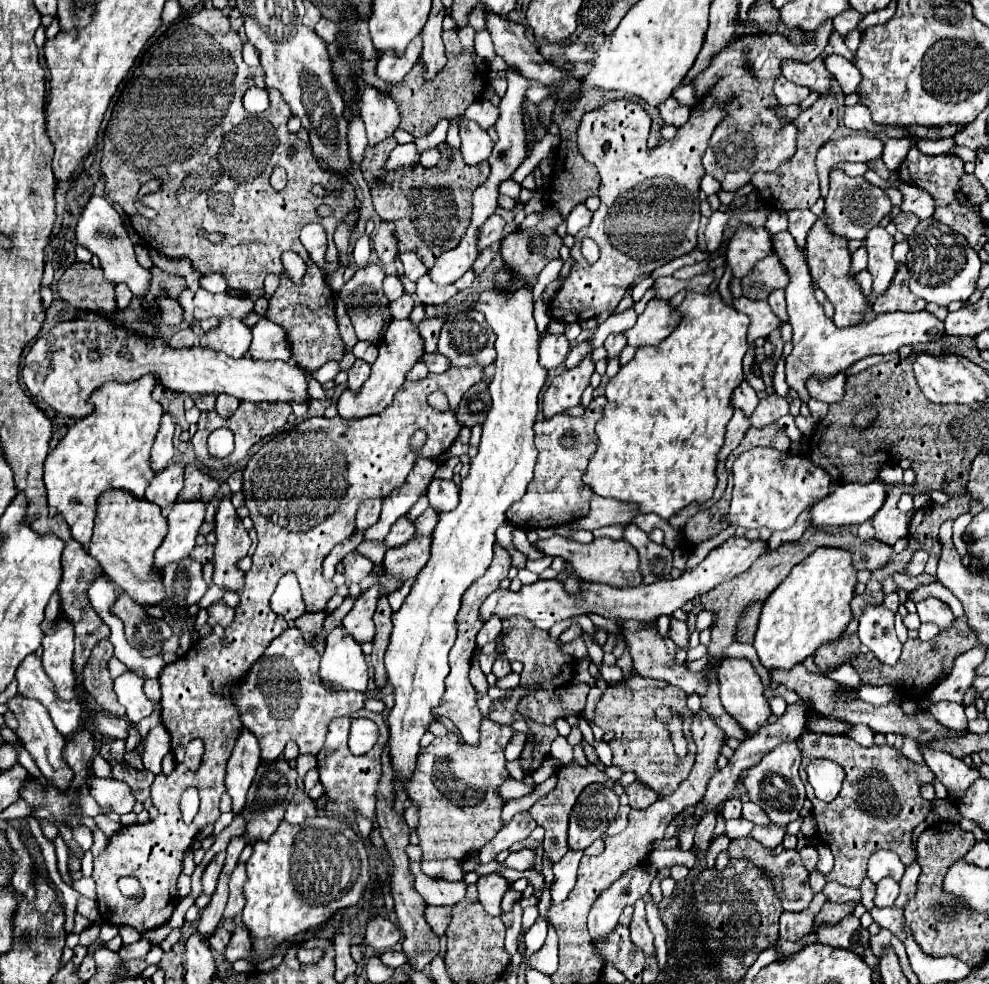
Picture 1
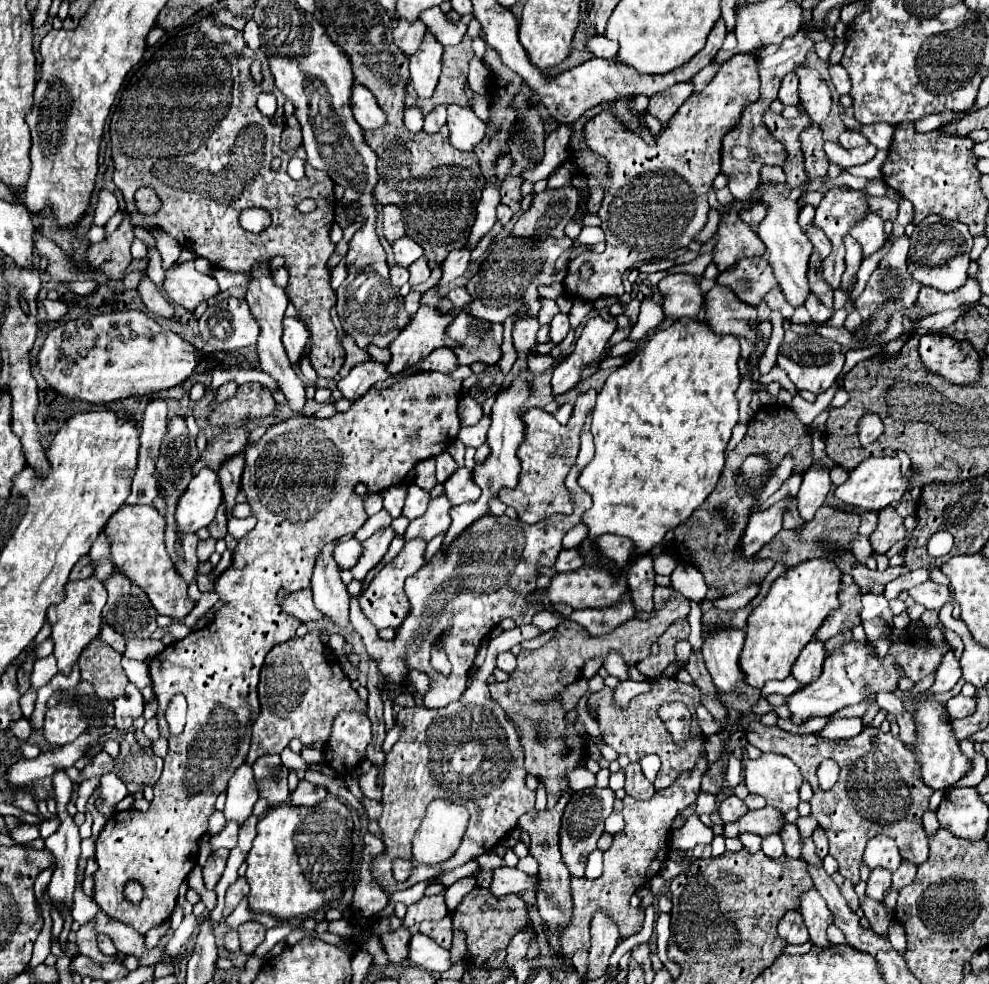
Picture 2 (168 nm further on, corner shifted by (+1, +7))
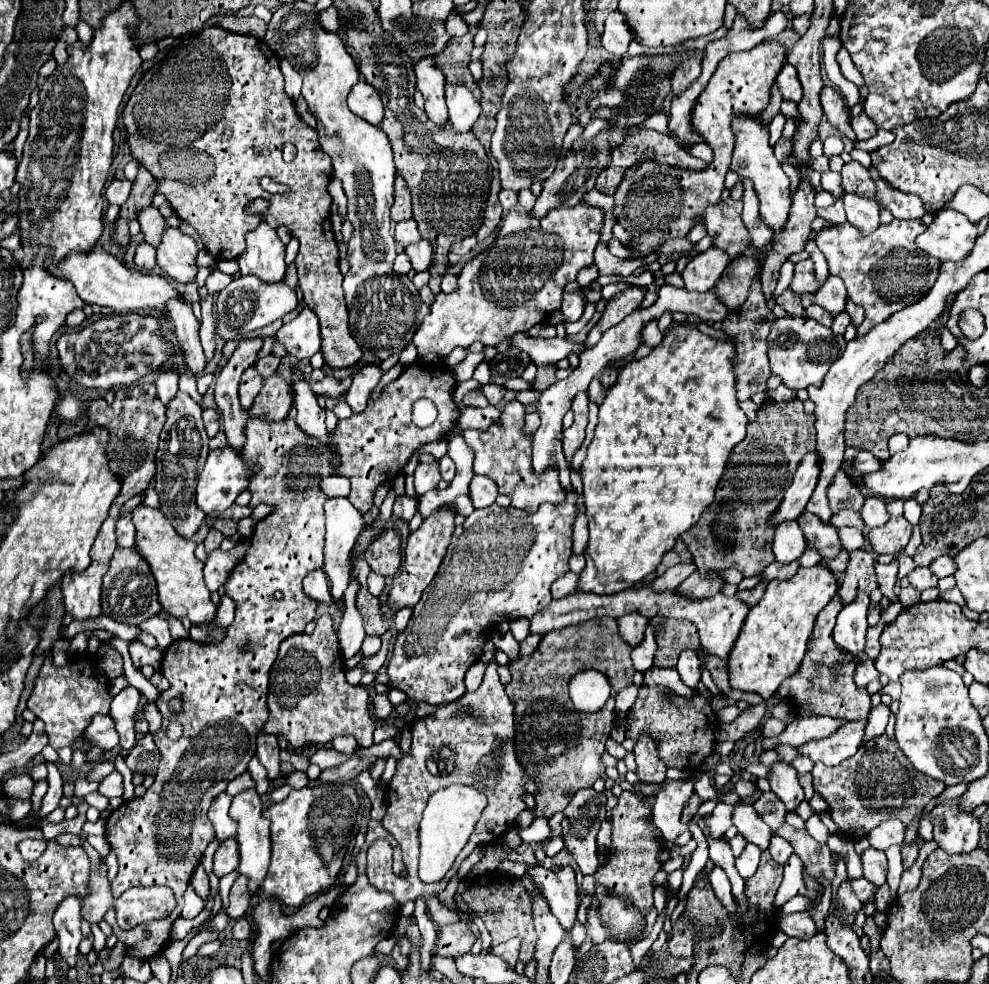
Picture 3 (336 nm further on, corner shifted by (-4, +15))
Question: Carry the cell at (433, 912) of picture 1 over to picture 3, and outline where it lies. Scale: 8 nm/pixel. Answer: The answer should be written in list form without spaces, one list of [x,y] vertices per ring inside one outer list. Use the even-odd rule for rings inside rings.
[[[464,921],[454,923],[454,925],[444,925],[438,929],[436,955],[452,957],[452,959],[460,957],[472,949],[474,941],[476,939]]]

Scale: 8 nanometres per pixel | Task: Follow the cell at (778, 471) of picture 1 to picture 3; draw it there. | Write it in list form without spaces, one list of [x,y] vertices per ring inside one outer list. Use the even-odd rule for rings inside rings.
[[[802,513],[798,519],[798,525],[804,531],[808,547],[814,547],[816,551],[820,551],[824,559],[836,557],[838,551],[842,549],[842,543],[838,539],[838,529],[832,527],[830,523],[822,523],[812,513]]]

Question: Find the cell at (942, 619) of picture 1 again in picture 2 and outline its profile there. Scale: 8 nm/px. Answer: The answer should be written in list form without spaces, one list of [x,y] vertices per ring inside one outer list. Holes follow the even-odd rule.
[[[925,581],[909,589],[909,595],[921,603],[925,609],[939,611],[949,601],[949,589],[945,585],[937,585],[933,581]]]

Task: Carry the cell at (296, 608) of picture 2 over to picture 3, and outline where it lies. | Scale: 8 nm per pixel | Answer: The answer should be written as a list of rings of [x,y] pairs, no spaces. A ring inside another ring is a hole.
[[[316,569],[304,577],[304,593],[316,599],[318,603],[336,604],[336,600],[332,599],[328,591],[328,583],[322,569]]]

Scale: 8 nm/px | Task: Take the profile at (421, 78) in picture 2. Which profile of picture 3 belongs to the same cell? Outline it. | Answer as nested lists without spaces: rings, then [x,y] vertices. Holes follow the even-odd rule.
[[[426,57],[416,63],[414,67],[416,79],[418,79],[418,89],[424,95],[424,111],[430,117],[436,127],[444,127],[448,123],[448,109],[446,109],[446,99],[444,99],[444,75],[434,67],[432,57]]]

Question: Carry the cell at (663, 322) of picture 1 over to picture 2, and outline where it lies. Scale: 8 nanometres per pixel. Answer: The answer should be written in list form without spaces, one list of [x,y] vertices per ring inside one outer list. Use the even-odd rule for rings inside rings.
[[[667,275],[657,285],[659,295],[663,299],[661,307],[667,319],[679,317],[695,317],[701,309],[703,295],[693,275]]]

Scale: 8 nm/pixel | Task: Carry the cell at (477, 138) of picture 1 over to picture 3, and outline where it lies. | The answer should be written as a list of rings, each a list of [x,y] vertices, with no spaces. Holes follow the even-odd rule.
[[[446,85],[444,89],[446,105],[450,111],[450,123],[454,131],[466,133],[476,123],[480,115],[480,103],[464,85]]]

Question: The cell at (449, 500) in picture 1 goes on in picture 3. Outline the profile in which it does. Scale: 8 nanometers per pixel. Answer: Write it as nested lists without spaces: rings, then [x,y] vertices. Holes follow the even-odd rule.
[[[476,475],[472,479],[472,483],[470,483],[470,499],[472,499],[476,509],[492,505],[496,501],[496,497],[498,497],[498,487],[490,477]]]

